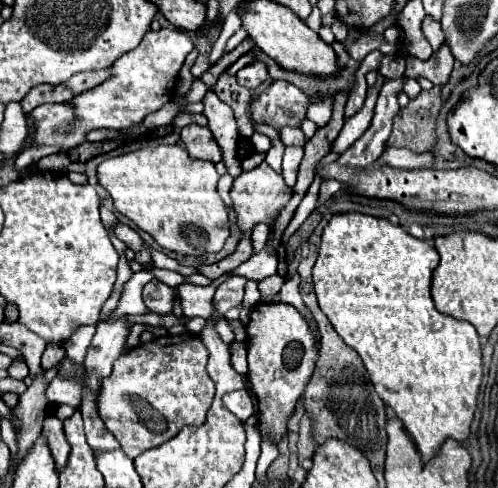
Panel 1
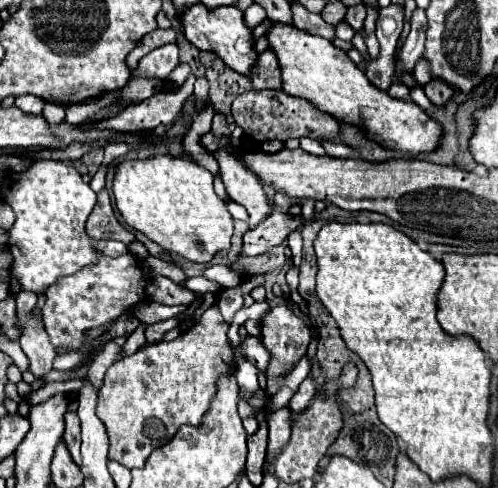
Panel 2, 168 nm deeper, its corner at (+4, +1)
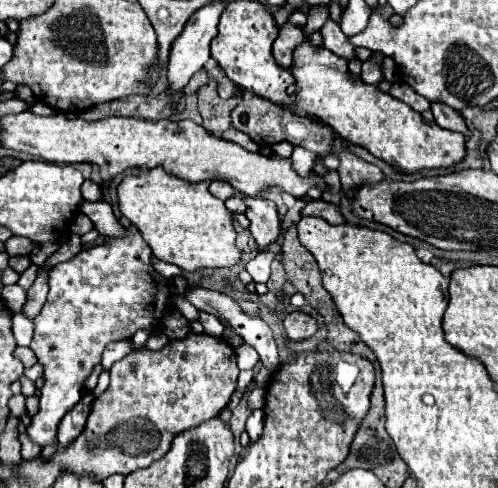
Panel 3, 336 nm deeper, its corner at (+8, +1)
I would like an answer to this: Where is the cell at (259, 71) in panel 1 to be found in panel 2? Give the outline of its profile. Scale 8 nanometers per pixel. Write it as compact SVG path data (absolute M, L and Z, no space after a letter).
M266 50L264 54L258 56L256 66L252 66L248 74L252 88L254 90L280 90L282 88L282 78L280 78L280 66L272 50Z

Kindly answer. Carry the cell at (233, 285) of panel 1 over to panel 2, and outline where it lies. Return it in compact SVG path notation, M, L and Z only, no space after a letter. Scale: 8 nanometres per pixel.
M212 304L202 318L190 330L182 332L172 342L156 342L142 346L136 354L124 356L122 360L114 362L102 382L98 394L98 408L96 414L104 422L108 438L110 438L110 458L124 464L126 468L140 468L144 466L146 458L156 446L164 446L182 424L198 426L202 422L204 412L208 410L210 400L216 394L216 378L220 372L234 372L232 348L226 338L228 324L224 322L218 304Z

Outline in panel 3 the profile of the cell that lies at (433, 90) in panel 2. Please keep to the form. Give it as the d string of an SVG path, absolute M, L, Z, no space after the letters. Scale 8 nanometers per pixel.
M432 104L432 114L434 114L434 120L438 126L450 128L450 130L460 132L468 138L470 128L466 126L466 120L456 110L452 110L450 106L444 106L444 104Z

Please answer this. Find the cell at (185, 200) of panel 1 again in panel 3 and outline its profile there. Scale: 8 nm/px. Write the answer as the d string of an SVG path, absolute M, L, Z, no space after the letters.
M162 168L126 176L118 186L120 212L136 226L142 238L152 246L158 260L176 264L182 270L196 272L202 268L230 268L240 262L232 216L224 202L208 192L208 182L182 182Z

